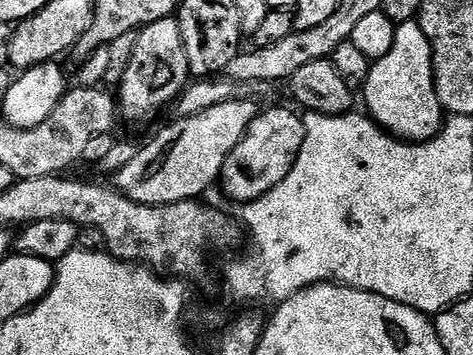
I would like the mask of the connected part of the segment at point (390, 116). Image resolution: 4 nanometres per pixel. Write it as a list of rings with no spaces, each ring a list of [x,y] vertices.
[[[417,19],[395,26],[392,49],[371,62],[368,81],[360,88],[360,95],[366,98],[369,118],[399,141],[427,143],[442,132],[444,112],[434,88],[434,54]]]

